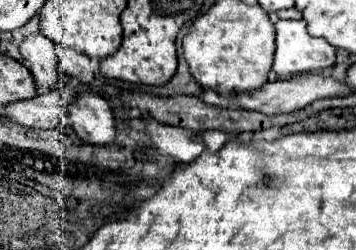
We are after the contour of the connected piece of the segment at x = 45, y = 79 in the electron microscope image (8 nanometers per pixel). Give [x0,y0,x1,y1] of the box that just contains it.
[20,34,58,90]

